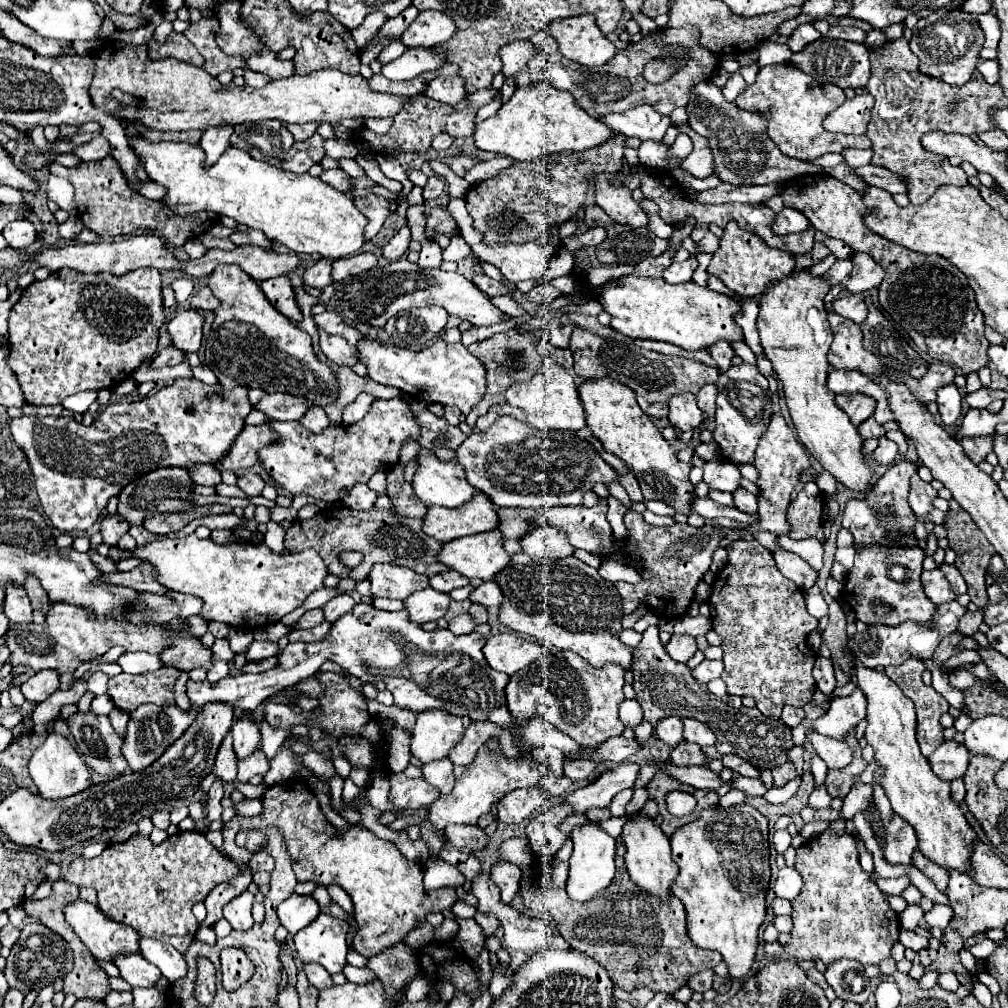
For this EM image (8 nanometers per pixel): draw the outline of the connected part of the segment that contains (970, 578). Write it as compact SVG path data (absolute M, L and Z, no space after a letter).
M949 510L945 514L945 522L943 526L947 528L947 540L949 540L949 548L957 554L955 558L955 566L959 568L959 572L963 574L965 582L967 582L967 594L971 598L973 604L977 604L977 608L983 608L987 604L987 592L985 592L985 568L989 568L989 560L993 558L995 550L989 544L989 540L985 538L985 534L975 526L975 522L971 520L971 516L965 510L953 512Z

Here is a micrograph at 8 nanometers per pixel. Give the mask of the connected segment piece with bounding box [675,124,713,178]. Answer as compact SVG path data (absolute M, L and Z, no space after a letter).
M675 124L679 132L685 132L693 140L693 152L681 162L681 168L695 178L707 178L713 174L713 152L709 142L691 130L689 124Z

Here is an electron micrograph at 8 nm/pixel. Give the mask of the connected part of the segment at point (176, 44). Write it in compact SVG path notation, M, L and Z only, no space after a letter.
M171 32L163 44L159 44L159 42L155 42L151 38L147 42L147 46L149 46L149 56L151 58L173 56L173 58L177 58L181 62L189 62L193 66L201 66L203 64L203 56L199 56L197 48L183 34L177 34L177 32Z

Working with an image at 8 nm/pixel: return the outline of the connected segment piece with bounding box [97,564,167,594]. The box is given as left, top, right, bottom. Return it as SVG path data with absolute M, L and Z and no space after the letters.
M139 564L137 568L133 568L129 572L123 572L123 574L119 574L119 572L105 574L97 582L103 582L103 584L121 584L123 588L135 588L137 592L153 592L153 594L167 592L161 584L157 584L153 568L149 564Z

